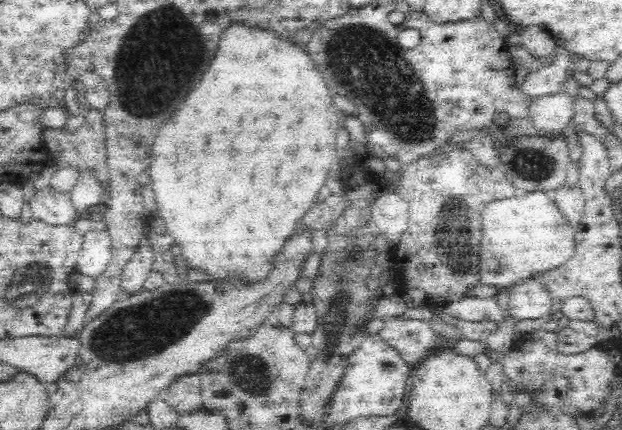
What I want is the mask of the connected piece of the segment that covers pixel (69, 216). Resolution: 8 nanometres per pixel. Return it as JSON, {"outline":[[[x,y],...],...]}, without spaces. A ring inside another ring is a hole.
{"outline":[[[48,187],[36,192],[29,203],[32,220],[37,222],[65,226],[78,218],[69,195],[53,194]]]}

